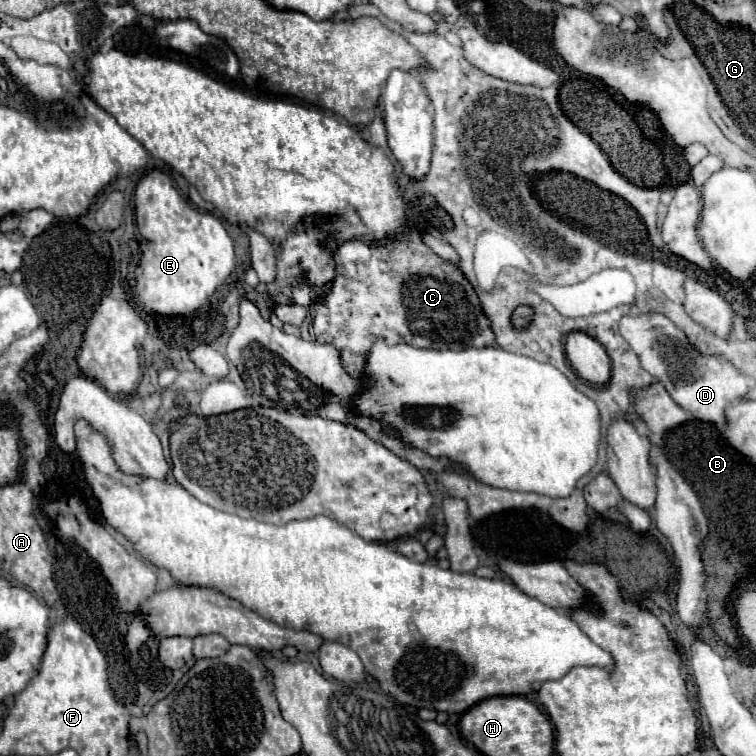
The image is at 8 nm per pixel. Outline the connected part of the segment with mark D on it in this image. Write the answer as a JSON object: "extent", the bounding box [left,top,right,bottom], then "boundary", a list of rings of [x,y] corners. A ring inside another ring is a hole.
{"extent":[620,313,750,427],"boundary":[[[638,313],[624,315],[620,319],[620,333],[630,343],[634,353],[640,359],[640,365],[652,373],[670,393],[670,397],[686,411],[690,411],[696,419],[726,427],[724,409],[744,397],[750,389],[750,379],[738,375],[738,371],[722,357],[722,355],[700,355],[686,339],[684,331],[678,329],[666,315],[660,313]],[[678,361],[692,361],[684,367],[678,367]]]}

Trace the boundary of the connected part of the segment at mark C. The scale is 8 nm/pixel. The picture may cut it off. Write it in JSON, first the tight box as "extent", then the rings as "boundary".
{"extent":[312,231,494,381],"boundary":[[[408,231],[400,241],[388,239],[378,245],[366,245],[362,241],[346,241],[334,251],[336,277],[332,279],[328,293],[312,303],[314,309],[314,335],[318,343],[332,343],[342,355],[342,365],[354,379],[368,381],[366,375],[366,357],[374,345],[374,339],[386,339],[390,343],[408,343],[420,349],[468,349],[468,347],[490,347],[494,345],[494,331],[490,319],[484,315],[482,303],[454,265],[438,257],[418,233]]]}

